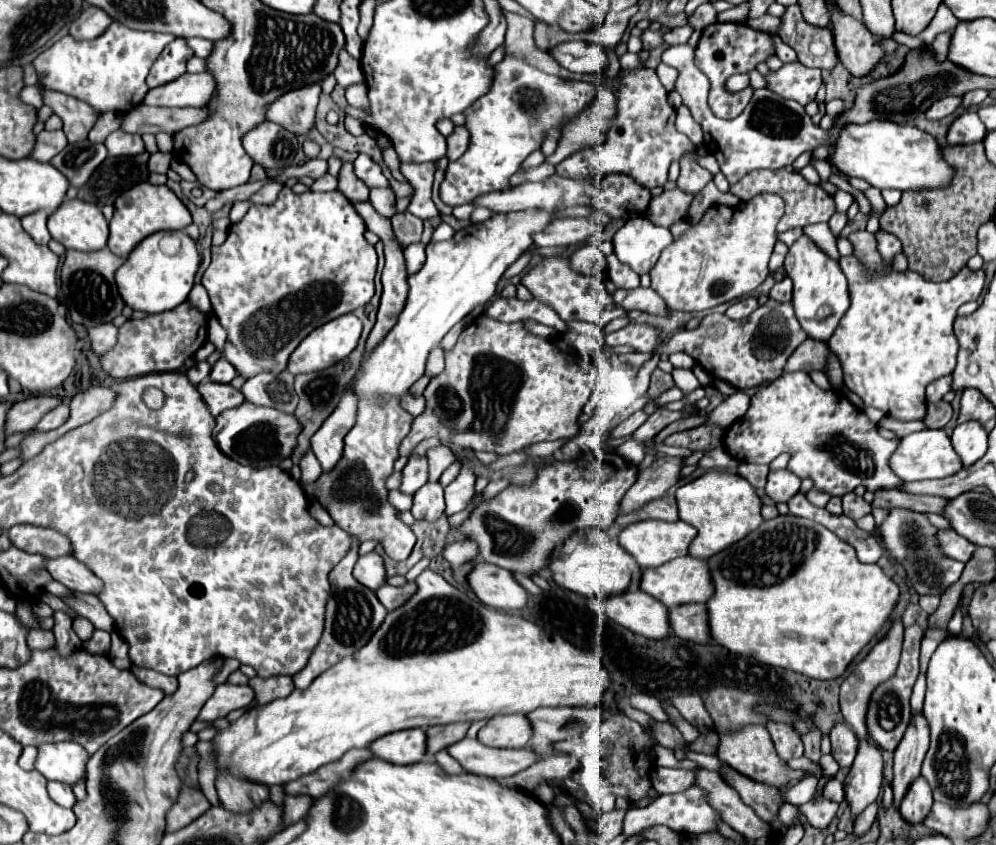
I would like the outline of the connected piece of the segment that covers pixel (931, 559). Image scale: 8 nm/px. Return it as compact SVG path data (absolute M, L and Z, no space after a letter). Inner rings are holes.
M891 509L889 517L881 525L883 545L901 561L909 581L919 595L941 595L951 583L961 577L965 567L965 563L949 559L945 555L937 555L937 551L933 551L933 531L937 531L937 527L933 527L921 513L905 509Z

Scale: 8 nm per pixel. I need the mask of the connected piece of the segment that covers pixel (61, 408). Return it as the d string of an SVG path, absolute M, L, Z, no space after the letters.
M65 403L57 405L55 409L51 409L49 413L45 413L41 417L41 421L37 423L37 431L51 431L51 429L57 429L61 423L65 423L69 417L69 407Z

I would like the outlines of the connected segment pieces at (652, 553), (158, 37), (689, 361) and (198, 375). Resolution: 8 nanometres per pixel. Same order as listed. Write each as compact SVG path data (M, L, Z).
M637 521L637 523L631 523L627 525L621 533L619 533L619 543L625 551L629 551L635 561L639 563L641 569L649 569L649 567L659 567L675 557L683 557L687 555L689 551L689 545L691 541L697 537L697 531L695 527L683 523L683 521L675 521L675 523L669 523L669 521Z
M113 21L105 33L91 41L77 41L71 35L61 37L55 45L35 57L33 67L41 85L65 87L67 95L91 105L99 117L107 111L127 113L143 101L149 91L145 77L149 75L159 53L173 39L175 35L171 33L129 29L123 23Z
M678 352L676 354L670 355L669 361L674 368L679 367L685 369L692 369L695 364L695 360L684 352Z
M201 361L201 363L193 365L193 367L187 371L187 377L189 377L189 381L191 381L191 383L199 385L201 381L205 381L205 379L207 379L209 371L211 371L211 365L209 365L207 361Z

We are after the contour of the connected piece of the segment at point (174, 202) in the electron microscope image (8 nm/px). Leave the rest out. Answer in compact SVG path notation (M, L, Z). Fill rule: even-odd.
M139 183L137 187L121 193L115 199L115 213L109 221L109 241L107 247L119 255L127 257L139 241L143 241L147 235L155 231L171 231L171 229L183 229L191 223L191 213L187 207L177 199L177 195L167 185L151 185L151 183Z

